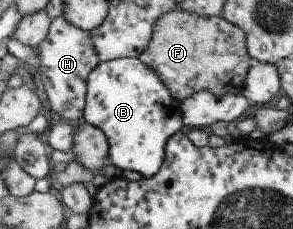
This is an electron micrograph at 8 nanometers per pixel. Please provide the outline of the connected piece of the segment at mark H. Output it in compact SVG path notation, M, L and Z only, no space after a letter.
M56 17L48 36L37 45L40 76L48 105L64 120L82 120L89 96L89 76L100 63L92 31L86 32L66 18Z

